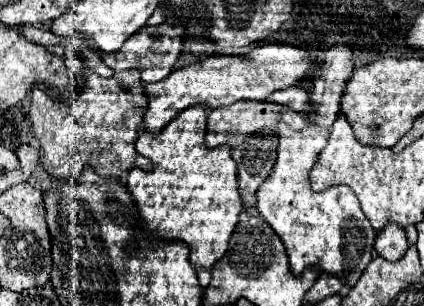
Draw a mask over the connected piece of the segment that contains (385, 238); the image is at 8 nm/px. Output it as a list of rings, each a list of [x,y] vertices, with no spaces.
[[[392,223],[392,227],[386,227],[384,231],[380,231],[374,247],[378,255],[384,257],[386,261],[400,261],[404,253],[408,251],[408,241],[406,241],[404,231],[400,231],[400,227]]]

